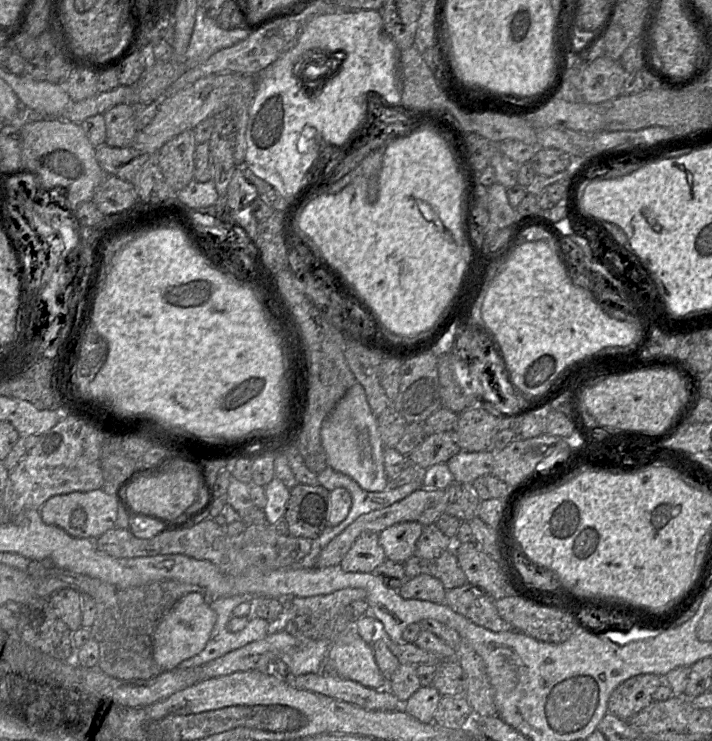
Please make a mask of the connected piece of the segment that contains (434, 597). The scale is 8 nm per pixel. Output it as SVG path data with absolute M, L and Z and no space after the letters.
M431 573L408 578L398 592L405 599L445 603L446 589L441 581Z

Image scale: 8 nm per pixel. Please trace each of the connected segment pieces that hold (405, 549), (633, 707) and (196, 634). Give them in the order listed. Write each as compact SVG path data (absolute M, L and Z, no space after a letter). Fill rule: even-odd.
M407 521L394 524L379 533L379 543L386 558L404 564L415 554L417 540L424 526L418 522Z
M639 674L621 683L608 699L608 713L629 720L653 701L653 693L662 684L662 677Z
M199 593L180 598L164 615L153 637L155 661L164 671L172 670L184 660L200 653L206 646L217 621L217 614Z

